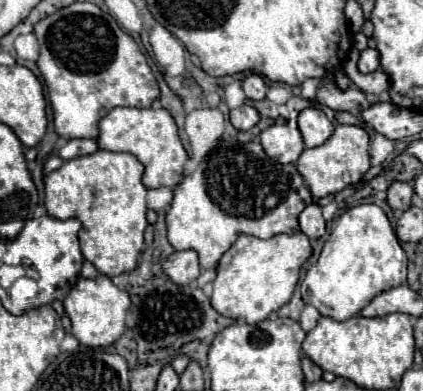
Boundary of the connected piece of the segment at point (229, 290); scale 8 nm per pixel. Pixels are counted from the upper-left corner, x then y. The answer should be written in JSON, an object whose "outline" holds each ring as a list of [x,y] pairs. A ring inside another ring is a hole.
{"outline":[[[301,231],[295,235],[277,235],[269,241],[253,235],[241,235],[217,265],[217,277],[213,281],[211,295],[213,309],[225,317],[245,323],[259,323],[267,319],[273,311],[279,311],[291,301],[301,265],[309,257],[311,245],[307,235]]]}

